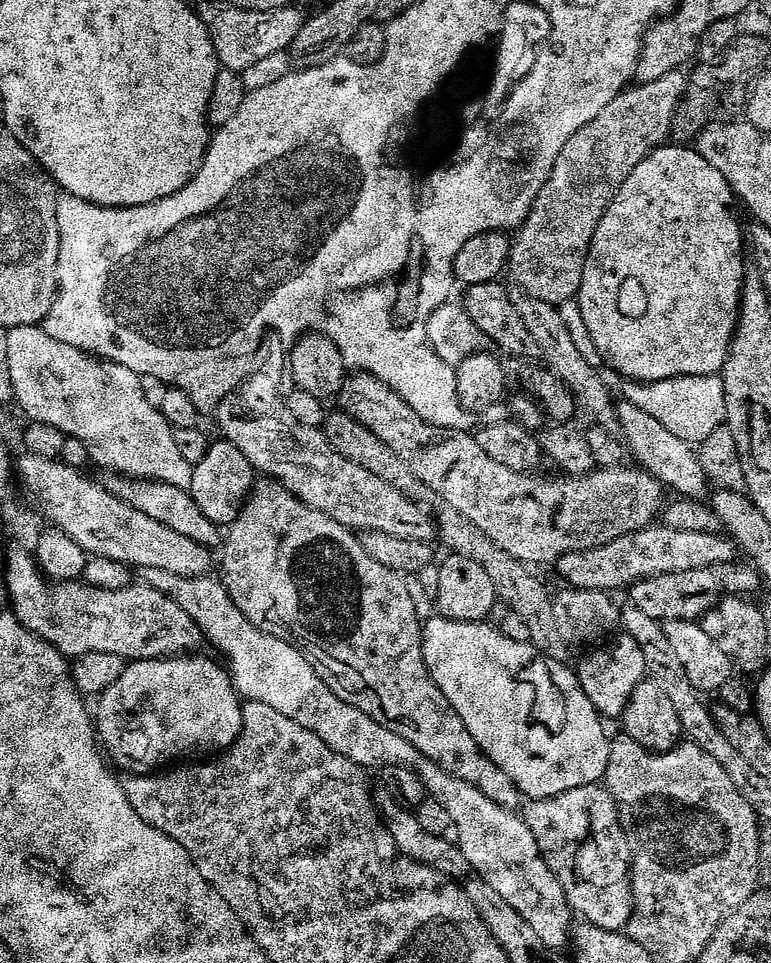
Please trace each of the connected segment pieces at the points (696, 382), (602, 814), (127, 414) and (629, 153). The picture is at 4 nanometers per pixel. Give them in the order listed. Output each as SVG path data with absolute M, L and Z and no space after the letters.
M679 376L673 380L659 380L653 384L628 382L625 401L656 418L671 434L700 446L710 434L725 425L726 394L723 382L713 376Z
M592 785L553 800L528 800L523 808L523 820L537 839L546 866L561 883L573 913L602 930L623 933L636 910L632 896L634 845L625 825L620 825L622 813L612 795Z
M86 355L80 363L80 380L75 382L76 408L72 408L72 438L96 459L100 468L137 476L140 482L168 484L188 490L193 465L182 458L174 440L174 429L159 408L150 406L142 394L141 376L121 364Z
M677 70L649 84L639 83L638 88L629 87L617 100L610 102L610 106L606 106L590 126L584 126L570 142L566 142L566 146L562 146L562 154L558 154L558 162L550 178L538 194L526 222L515 233L516 240L514 236L510 244L512 276L520 283L519 291L523 295L557 306L564 306L567 300L575 301L579 297L588 251L606 210L636 167L657 148L669 143L672 123L690 87L689 77L682 73Z

